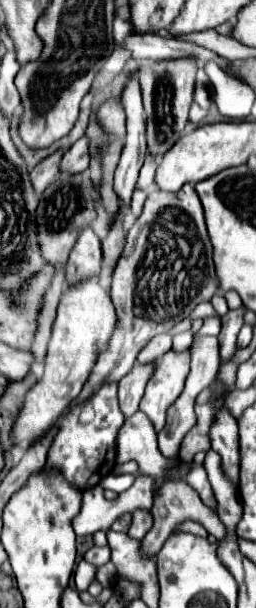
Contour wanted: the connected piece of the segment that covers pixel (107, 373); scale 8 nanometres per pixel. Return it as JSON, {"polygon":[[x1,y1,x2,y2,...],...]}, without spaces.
{"polygon":[[183,185,177,193,159,191,159,189,149,191,143,213,129,229,125,251,123,251,119,265,113,273,111,299,115,303,115,311,117,311,115,335,111,337,107,351,103,351,99,355,79,399,85,401,103,383,119,381,123,375,127,375,127,371,131,371,131,367,137,359,137,353,155,335,167,333,173,327,173,323,189,317,189,313,195,309,195,305,199,305,201,301,209,301,215,295,215,291,217,291,217,277,215,277,215,265,213,265,213,249,211,249,211,241,207,237,203,207,197,197,197,191,193,189,193,185]]}

